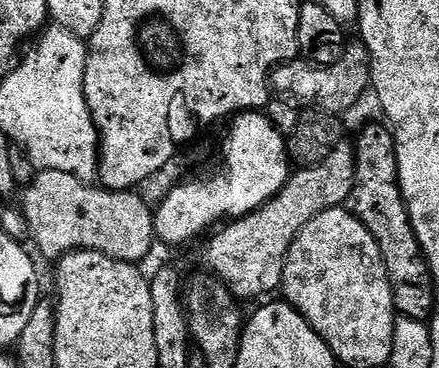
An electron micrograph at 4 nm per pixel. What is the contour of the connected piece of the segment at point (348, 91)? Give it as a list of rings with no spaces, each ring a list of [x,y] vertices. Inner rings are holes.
[[[352,42],[344,56],[329,68],[313,66],[308,62],[289,62],[281,64],[270,76],[270,84],[277,93],[291,98],[304,106],[333,114],[345,114],[360,100],[360,95],[369,91],[372,83],[372,66],[368,58],[368,50],[363,43]],[[301,100],[301,101],[300,101]],[[304,103],[304,104],[303,104]]]

